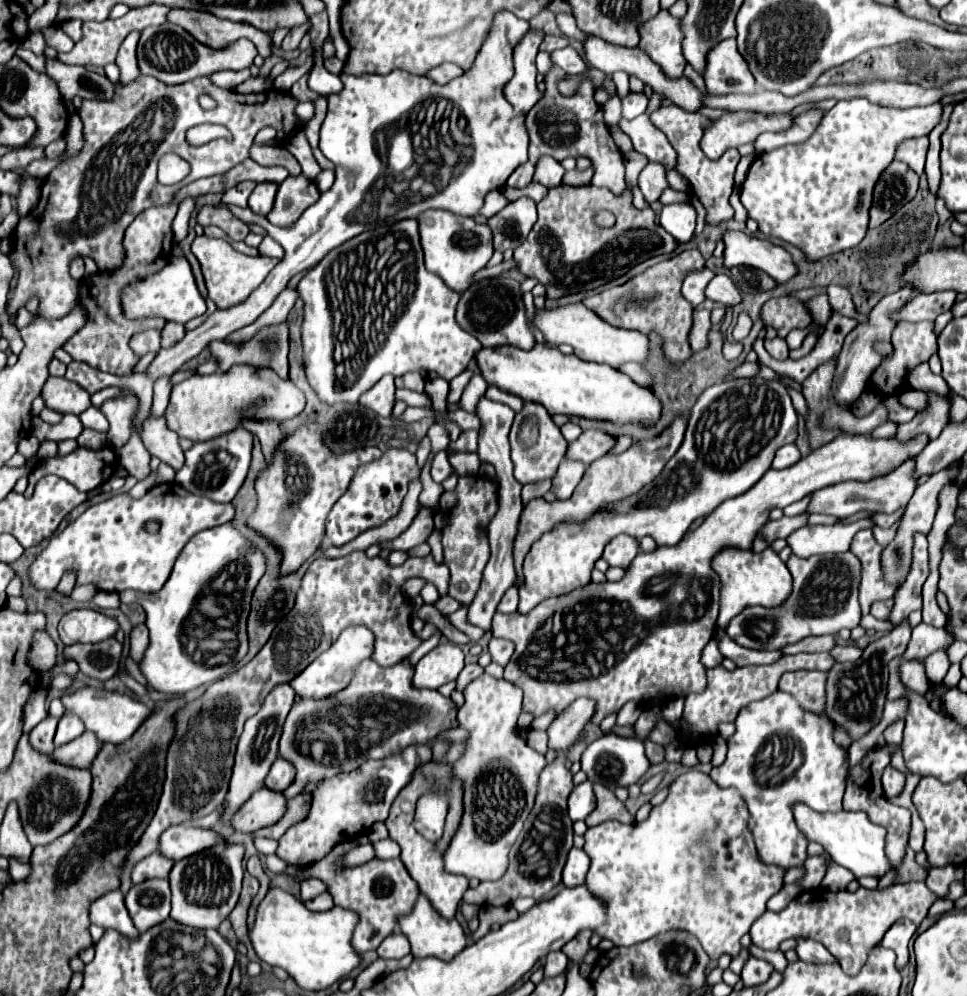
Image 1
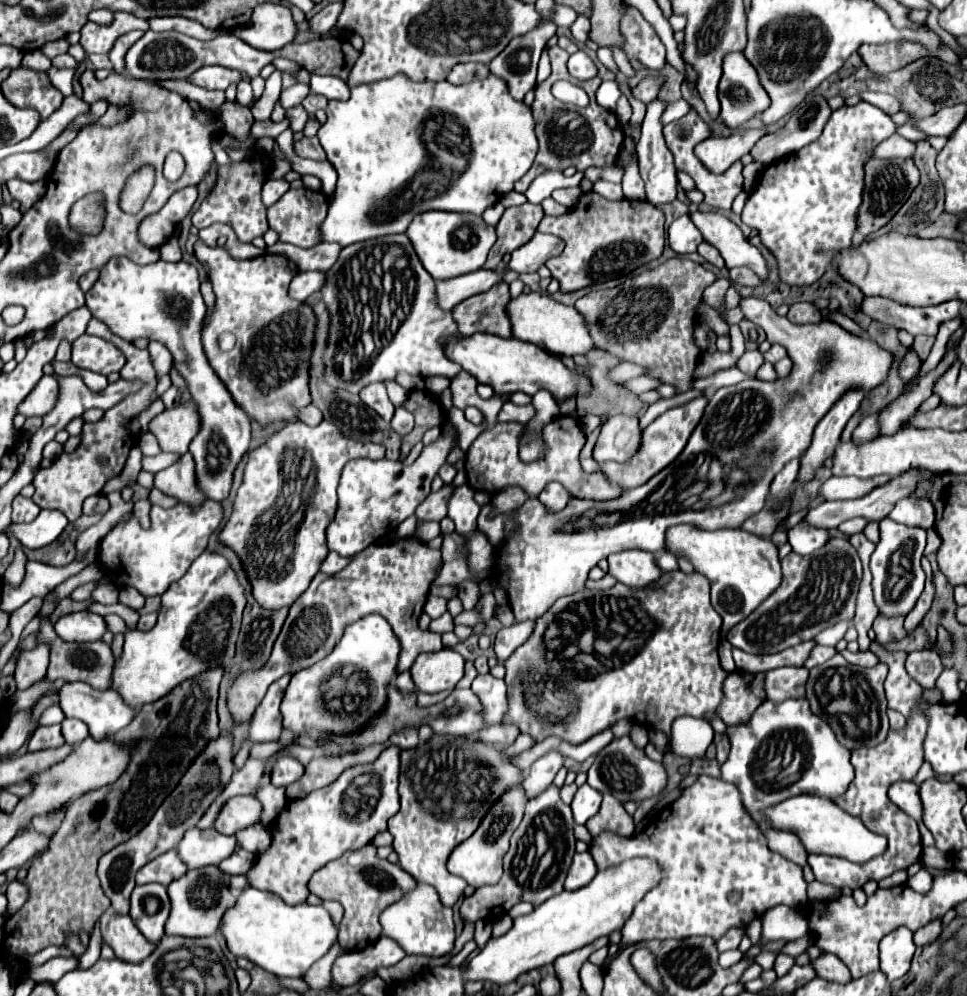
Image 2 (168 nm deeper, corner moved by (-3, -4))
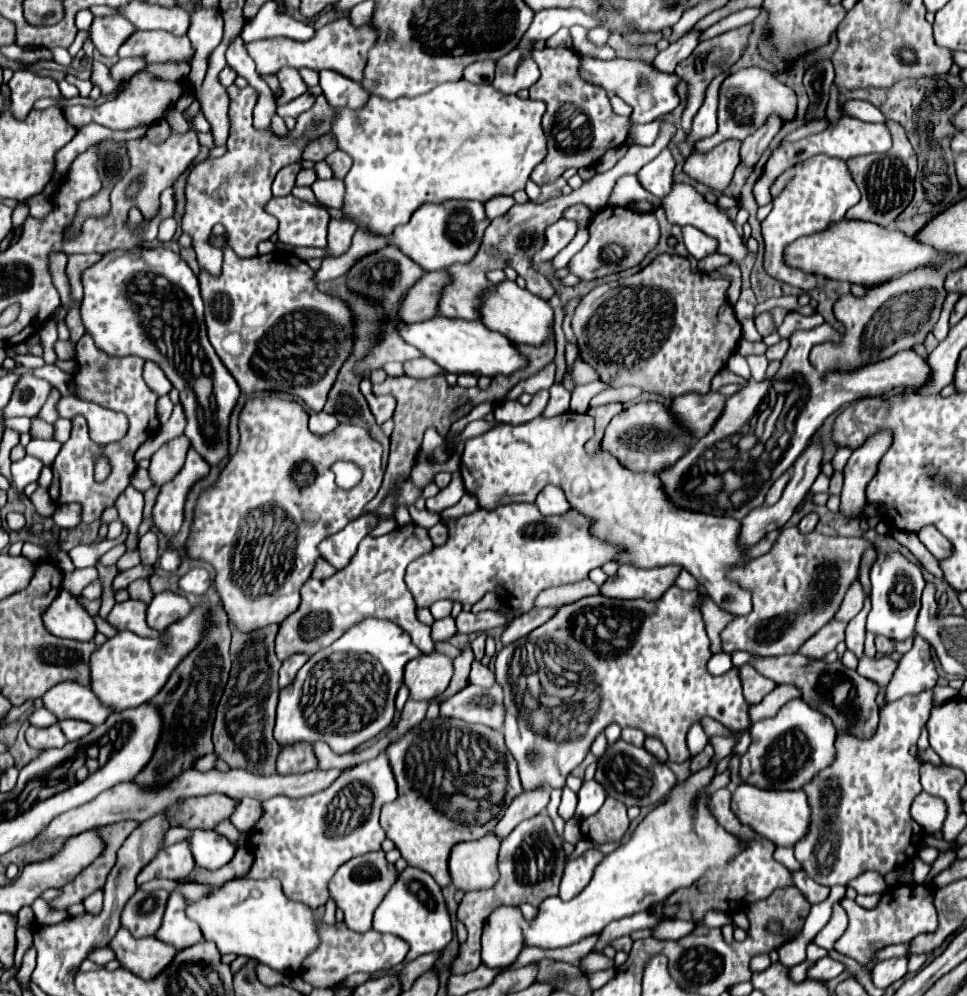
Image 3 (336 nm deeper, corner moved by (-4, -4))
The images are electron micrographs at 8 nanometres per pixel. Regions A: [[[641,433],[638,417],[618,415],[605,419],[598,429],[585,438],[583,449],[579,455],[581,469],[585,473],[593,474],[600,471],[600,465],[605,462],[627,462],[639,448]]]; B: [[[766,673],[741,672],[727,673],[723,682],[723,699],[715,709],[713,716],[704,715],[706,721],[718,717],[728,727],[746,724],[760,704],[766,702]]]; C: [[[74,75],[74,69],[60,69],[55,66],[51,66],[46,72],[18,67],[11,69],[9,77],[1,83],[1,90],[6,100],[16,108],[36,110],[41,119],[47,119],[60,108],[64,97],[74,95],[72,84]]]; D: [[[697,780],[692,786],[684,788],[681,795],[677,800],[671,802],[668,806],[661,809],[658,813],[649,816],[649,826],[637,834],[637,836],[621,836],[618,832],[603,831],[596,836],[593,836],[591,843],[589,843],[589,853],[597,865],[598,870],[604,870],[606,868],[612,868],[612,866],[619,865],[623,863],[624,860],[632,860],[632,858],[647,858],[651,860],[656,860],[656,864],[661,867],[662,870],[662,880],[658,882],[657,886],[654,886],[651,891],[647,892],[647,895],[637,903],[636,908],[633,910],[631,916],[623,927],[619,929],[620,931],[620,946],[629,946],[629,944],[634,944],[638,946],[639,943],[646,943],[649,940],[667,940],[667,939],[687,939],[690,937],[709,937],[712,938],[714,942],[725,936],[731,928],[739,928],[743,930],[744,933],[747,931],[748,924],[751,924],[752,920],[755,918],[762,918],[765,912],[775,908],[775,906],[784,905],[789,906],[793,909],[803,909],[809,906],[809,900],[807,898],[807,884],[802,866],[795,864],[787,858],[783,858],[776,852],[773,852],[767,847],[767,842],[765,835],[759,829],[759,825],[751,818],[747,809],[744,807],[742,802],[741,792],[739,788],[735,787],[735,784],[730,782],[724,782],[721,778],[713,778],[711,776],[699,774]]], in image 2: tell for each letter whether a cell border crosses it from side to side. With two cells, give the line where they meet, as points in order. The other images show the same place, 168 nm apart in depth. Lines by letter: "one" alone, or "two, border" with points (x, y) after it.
A: two, border (599, 428), (591, 451), (592, 457), (599, 465)
B: one
C: two, border (46, 72), (48, 79), (63, 97)
D: one

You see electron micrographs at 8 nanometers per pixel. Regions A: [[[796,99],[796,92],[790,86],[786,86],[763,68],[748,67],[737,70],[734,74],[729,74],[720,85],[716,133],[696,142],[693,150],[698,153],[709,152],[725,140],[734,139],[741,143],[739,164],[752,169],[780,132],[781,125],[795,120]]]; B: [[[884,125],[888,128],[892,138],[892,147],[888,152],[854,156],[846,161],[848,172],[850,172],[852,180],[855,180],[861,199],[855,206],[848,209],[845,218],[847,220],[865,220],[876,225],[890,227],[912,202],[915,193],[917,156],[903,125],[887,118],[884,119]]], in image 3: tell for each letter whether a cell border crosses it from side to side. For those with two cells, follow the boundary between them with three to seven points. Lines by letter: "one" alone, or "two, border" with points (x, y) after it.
A: two, border (782, 123), (777, 115), (771, 114), (741, 143)
B: one

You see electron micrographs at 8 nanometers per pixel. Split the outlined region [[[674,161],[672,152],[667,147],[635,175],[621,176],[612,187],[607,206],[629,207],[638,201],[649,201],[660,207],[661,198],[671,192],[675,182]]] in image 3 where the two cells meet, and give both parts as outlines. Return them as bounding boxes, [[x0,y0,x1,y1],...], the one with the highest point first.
[[635,148,674,199],[607,174,661,207]]

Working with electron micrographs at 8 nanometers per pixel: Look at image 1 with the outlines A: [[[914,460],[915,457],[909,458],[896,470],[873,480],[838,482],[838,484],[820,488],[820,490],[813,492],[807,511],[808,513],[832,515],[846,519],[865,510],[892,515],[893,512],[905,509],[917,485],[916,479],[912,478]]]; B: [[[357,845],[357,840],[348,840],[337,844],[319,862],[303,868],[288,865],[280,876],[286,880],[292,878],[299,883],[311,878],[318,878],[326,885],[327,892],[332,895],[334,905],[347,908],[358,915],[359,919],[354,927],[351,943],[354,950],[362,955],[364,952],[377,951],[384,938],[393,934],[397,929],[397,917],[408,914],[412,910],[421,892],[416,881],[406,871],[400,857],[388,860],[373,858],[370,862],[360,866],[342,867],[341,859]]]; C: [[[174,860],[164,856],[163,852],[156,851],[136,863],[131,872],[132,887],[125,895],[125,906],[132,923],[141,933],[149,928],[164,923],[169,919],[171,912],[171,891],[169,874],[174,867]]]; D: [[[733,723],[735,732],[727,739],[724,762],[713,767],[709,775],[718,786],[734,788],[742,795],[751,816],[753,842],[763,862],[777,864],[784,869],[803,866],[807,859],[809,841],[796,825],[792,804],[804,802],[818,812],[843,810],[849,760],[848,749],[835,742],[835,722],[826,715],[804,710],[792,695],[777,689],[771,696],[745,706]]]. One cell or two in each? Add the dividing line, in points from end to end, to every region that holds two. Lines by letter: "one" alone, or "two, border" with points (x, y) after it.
A: one
B: one
C: two, border (168, 879), (154, 877), (133, 885)
D: one

